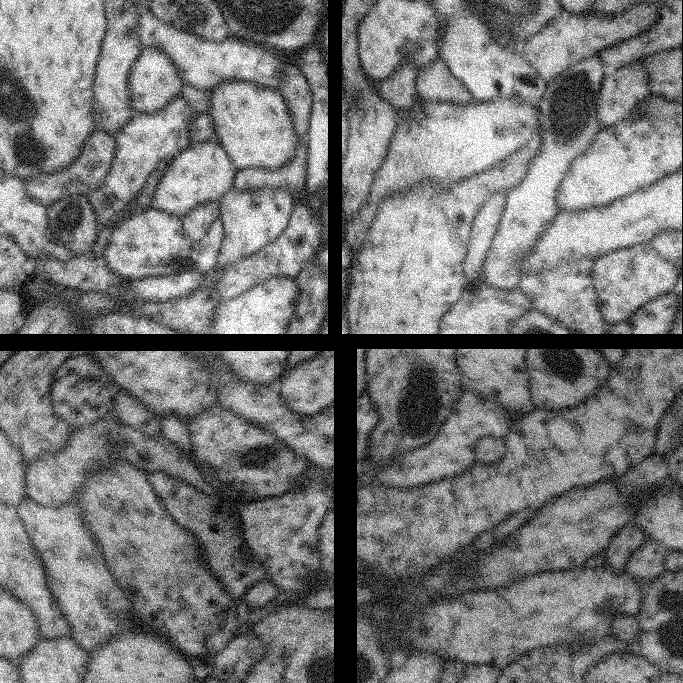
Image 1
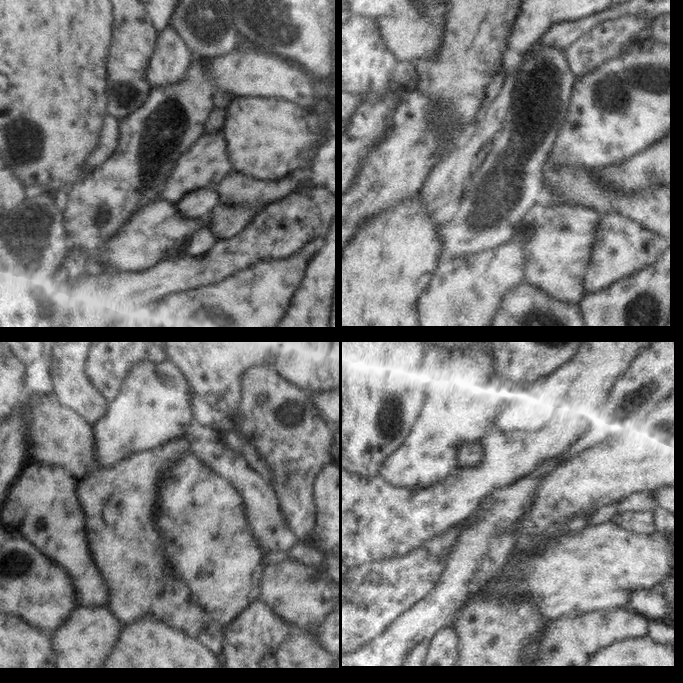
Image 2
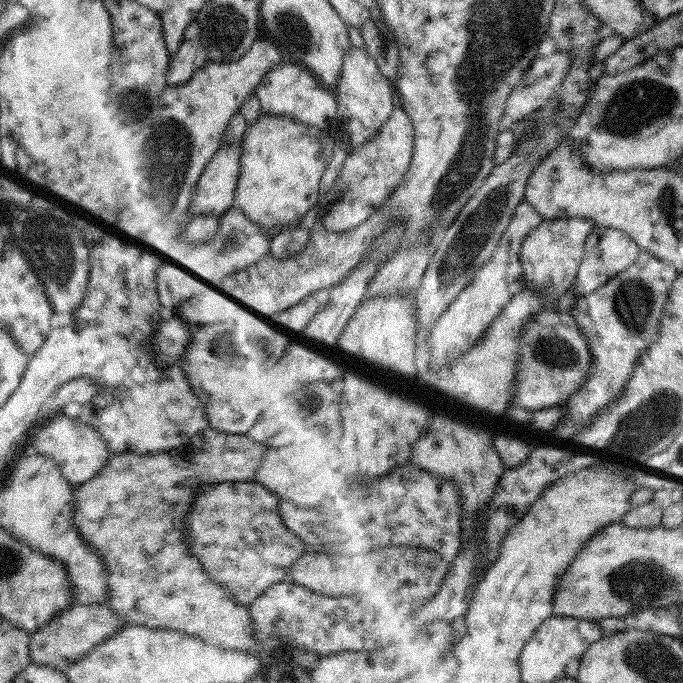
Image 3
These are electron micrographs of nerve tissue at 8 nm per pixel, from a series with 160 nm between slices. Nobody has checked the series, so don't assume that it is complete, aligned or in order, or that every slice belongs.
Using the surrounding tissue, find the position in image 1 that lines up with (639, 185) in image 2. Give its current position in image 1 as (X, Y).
(653, 215)

